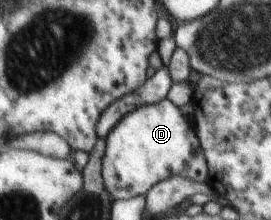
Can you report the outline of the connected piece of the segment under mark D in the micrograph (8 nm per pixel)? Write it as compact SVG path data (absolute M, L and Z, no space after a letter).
M165 98L161 102L136 107L125 114L109 130L104 137L104 142L100 174L104 188L112 200L126 200L136 195L146 194L151 186L170 175L180 175L194 182L203 182L205 175L209 175L209 169L205 169L206 159L197 159L197 157L203 157L204 153L201 153L202 149L197 145L195 133L189 129L187 121L177 111L177 106L171 105Z

